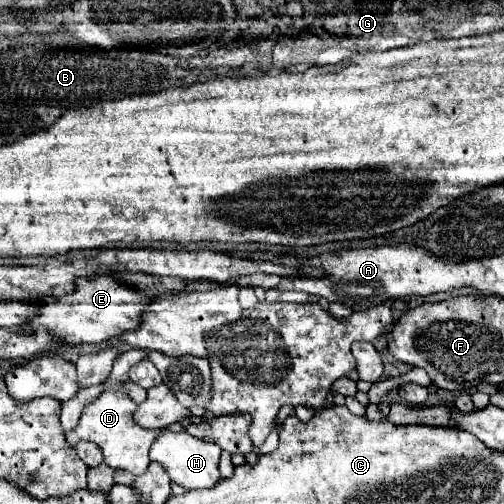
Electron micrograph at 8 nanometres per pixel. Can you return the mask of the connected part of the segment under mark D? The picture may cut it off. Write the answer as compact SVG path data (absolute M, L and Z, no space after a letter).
M131 349L131 351L123 353L115 361L113 373L109 375L109 379L103 383L105 385L105 393L99 399L95 399L91 405L87 405L83 409L83 415L79 419L79 425L73 431L67 433L67 443L71 447L75 447L79 441L93 441L93 443L97 443L103 449L105 463L111 469L127 469L133 475L143 475L147 471L151 443L159 437L159 431L161 431L161 429L155 429L155 431L143 429L143 427L139 427L133 421L133 413L135 413L135 407L137 405L123 391L123 383L129 379L127 377L129 367L133 367L135 363L139 363L141 359L145 359L147 355L149 353L145 349Z

